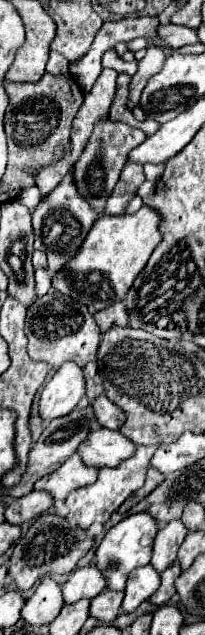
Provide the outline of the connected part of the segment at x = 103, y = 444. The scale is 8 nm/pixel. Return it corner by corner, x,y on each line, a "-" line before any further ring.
101,427
85,437
77,447
77,453
89,467
117,467
125,457
133,455
133,449
137,449
137,445
129,443
127,437
121,437
119,431

